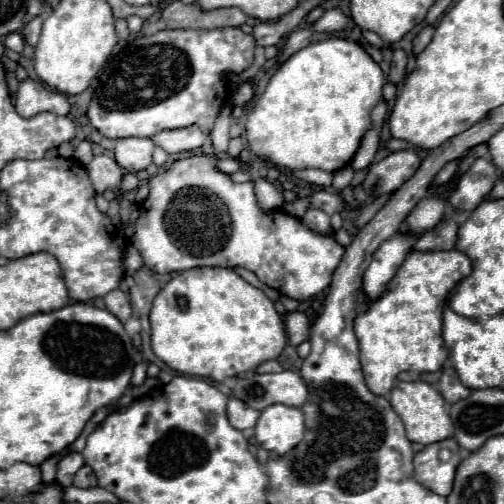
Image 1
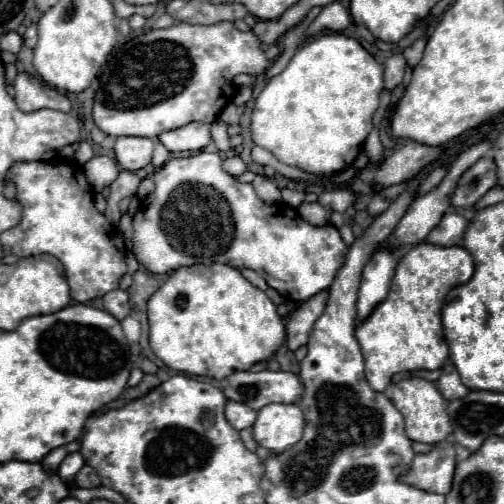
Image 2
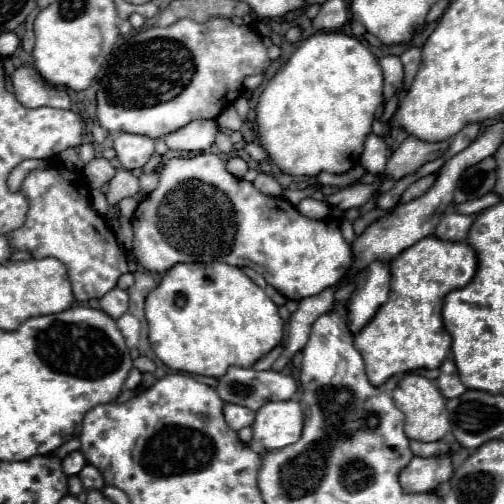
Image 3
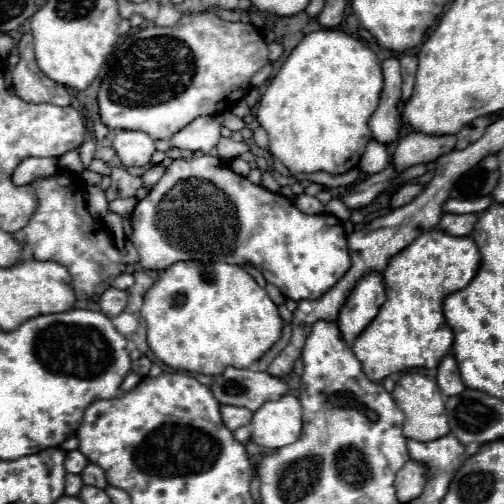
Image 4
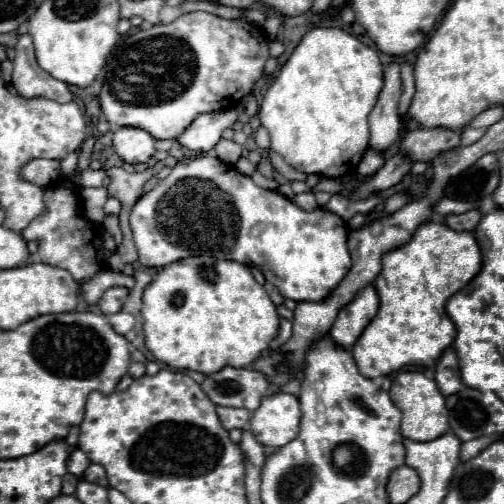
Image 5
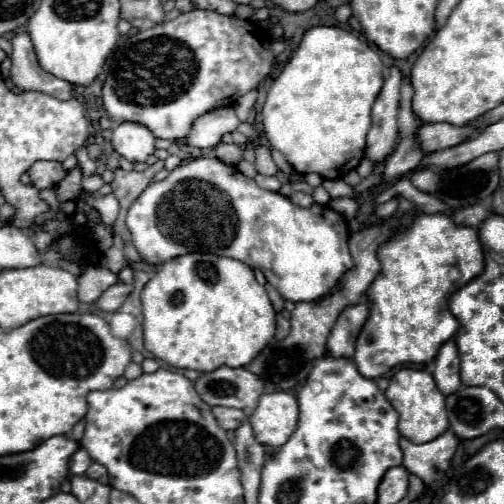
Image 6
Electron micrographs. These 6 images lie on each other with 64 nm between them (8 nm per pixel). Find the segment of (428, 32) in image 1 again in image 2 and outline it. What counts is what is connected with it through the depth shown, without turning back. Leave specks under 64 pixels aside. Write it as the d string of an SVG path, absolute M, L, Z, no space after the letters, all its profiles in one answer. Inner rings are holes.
M418 38L412 46L408 46L408 48L404 50L404 58L406 58L406 64L408 64L410 68L414 68L414 66L420 62L420 56L422 56L422 52L424 52L424 46L426 46L426 38Z

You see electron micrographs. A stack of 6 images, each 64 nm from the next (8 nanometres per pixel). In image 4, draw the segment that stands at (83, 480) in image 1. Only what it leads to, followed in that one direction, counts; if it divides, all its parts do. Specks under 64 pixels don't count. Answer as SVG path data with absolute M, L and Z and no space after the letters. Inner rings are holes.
M88 464L80 476L82 476L84 484L96 486L96 488L106 488L108 486L106 476L104 476L104 470L100 466L96 466L96 464Z

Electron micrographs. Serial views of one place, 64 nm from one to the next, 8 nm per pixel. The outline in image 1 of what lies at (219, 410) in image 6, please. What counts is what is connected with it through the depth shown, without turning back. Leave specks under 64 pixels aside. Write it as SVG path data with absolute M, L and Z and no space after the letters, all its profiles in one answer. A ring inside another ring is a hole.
M236 398L228 400L226 414L228 414L228 420L232 422L232 426L238 428L238 430L250 430L250 428L254 428L254 424L256 424L256 420L260 416L258 410L248 408L242 400L236 400Z

